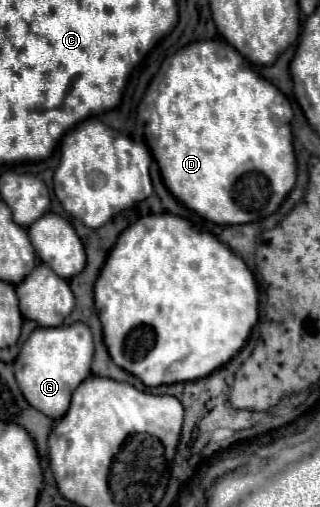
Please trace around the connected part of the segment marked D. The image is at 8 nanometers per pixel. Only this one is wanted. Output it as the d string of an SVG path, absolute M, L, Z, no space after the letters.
M213 38L211 42L191 42L191 46L181 48L164 61L138 106L138 120L140 119L145 125L145 140L161 168L165 186L179 202L183 202L187 208L191 208L193 212L215 224L247 224L267 218L279 208L279 204L295 186L295 154L293 154L291 126L289 126L289 120L293 120L293 108L285 98L285 94L281 94L279 90L275 90L275 98L263 98L263 78L255 74L249 66L251 64L223 38Z

